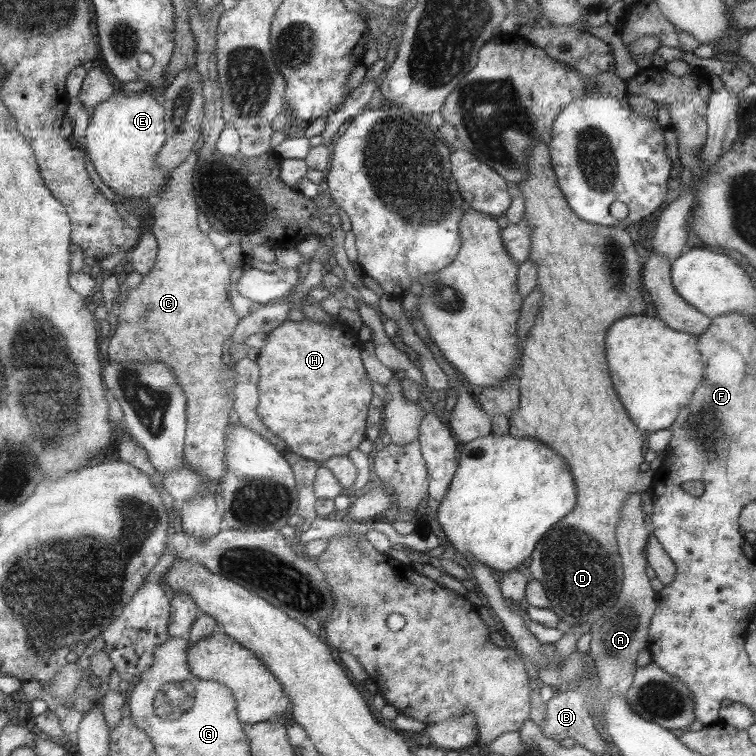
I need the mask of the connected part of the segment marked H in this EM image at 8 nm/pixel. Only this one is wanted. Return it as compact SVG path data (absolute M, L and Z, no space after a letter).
M307 318L300 321L286 319L266 334L265 344L259 349L255 364L258 366L259 374L256 386L259 398L257 399L257 416L261 418L261 422L269 429L269 432L285 442L286 450L299 455L301 458L315 461L319 463L319 466L322 466L323 462L331 457L337 455L347 456L347 452L351 452L363 440L363 436L365 436L365 418L367 418L367 408L369 408L369 398L371 398L371 386L369 386L369 380L367 380L365 370L361 366L359 342L355 340L355 332L351 327L343 332L339 328L331 328L331 326L325 326L325 324L313 324L313 321Z

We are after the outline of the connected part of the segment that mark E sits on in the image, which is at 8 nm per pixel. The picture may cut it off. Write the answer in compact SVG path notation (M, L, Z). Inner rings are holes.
M113 92L105 102L97 104L83 137L89 160L101 182L125 200L147 197L151 201L168 180L168 172L157 166L157 153L167 139L163 130L163 108L149 92Z

